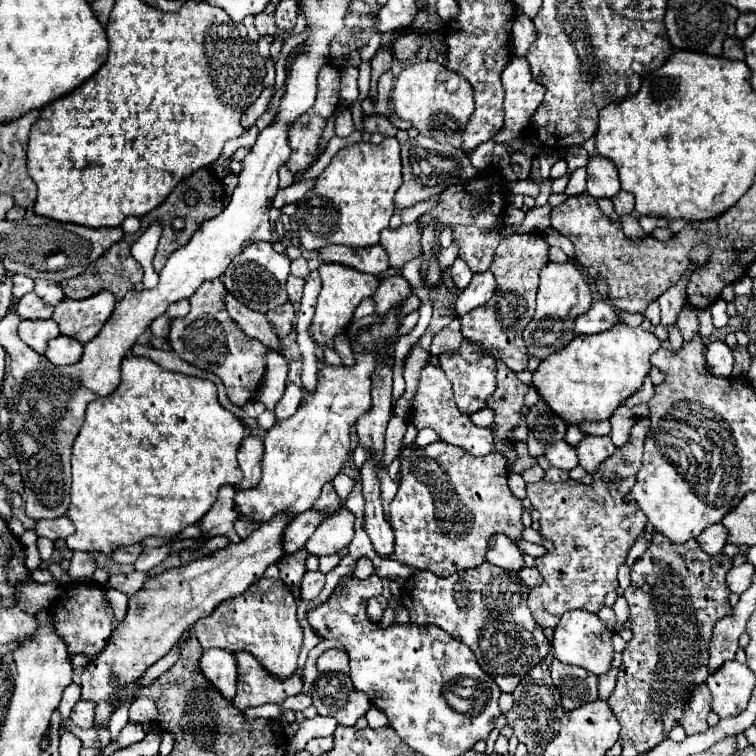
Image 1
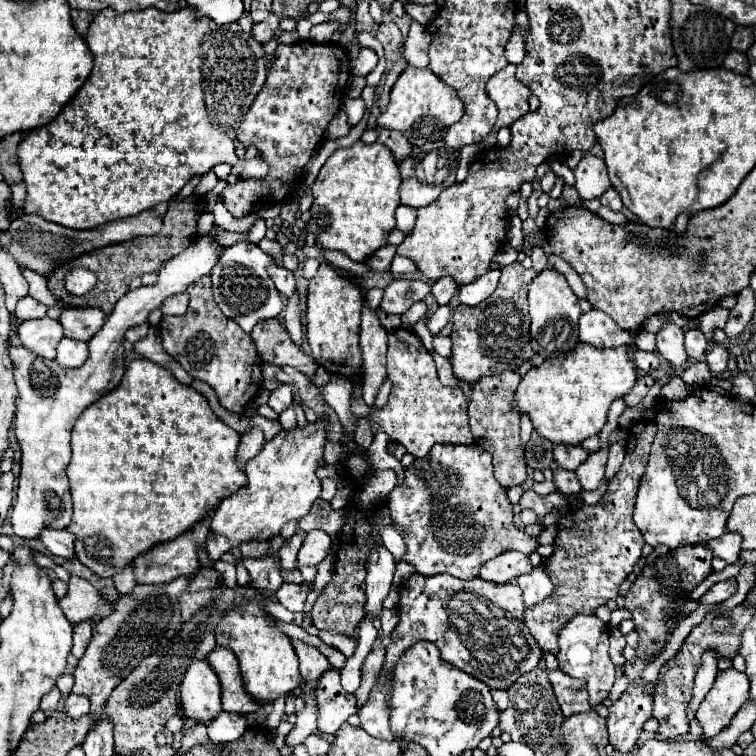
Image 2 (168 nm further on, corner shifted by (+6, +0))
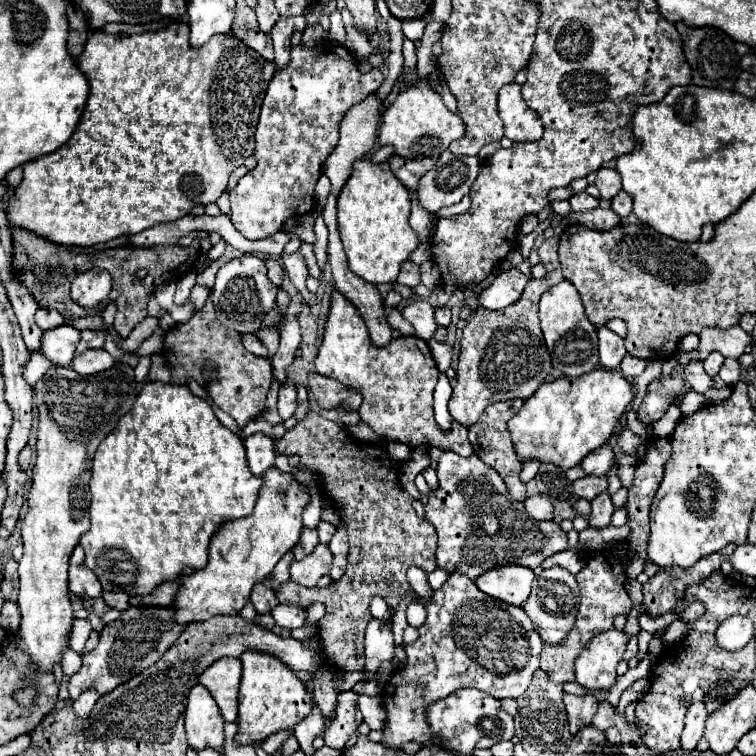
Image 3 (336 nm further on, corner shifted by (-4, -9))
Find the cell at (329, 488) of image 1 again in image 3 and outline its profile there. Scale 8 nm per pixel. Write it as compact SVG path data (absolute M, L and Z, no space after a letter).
M320 522L318 524L318 528L316 528L316 532L318 532L318 538L320 538L320 542L322 544L328 544L330 542L330 538L332 538L332 534L334 534L334 524L330 524L330 522Z

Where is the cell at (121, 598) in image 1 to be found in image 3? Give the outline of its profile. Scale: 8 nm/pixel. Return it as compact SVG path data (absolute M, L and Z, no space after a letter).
M74 620L74 626L72 626L72 638L70 638L70 646L72 646L74 652L82 654L82 648L84 648L84 644L86 644L90 632L92 632L90 620Z

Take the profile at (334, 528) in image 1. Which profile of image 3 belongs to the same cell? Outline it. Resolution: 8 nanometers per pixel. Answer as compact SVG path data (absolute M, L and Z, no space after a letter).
M318 544L314 552L302 560L302 562L292 562L290 566L290 578L302 586L316 586L318 578L330 572L332 566L332 552L326 544Z

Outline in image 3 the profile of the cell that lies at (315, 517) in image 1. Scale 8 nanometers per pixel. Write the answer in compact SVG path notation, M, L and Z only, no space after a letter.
M256 584L256 588L252 590L250 600L252 600L252 604L254 604L254 608L256 608L258 614L268 614L268 612L272 612L272 608L276 604L280 604L278 598L276 598L276 594L270 588L264 588L262 584Z

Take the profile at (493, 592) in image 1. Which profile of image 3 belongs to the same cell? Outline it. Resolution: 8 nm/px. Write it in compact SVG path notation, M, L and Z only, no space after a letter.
M450 574L442 588L434 590L430 600L418 598L418 602L426 608L426 622L418 628L420 636L416 642L406 644L406 662L404 666L388 678L384 690L382 690L382 704L386 710L386 722L382 728L384 744L392 748L402 748L406 742L418 742L428 744L432 740L430 728L424 720L424 710L428 704L446 698L448 694L460 690L460 688L478 688L482 692L492 694L494 698L518 698L526 692L528 684L532 682L532 676L536 670L540 670L540 648L542 640L538 632L532 628L532 622L528 620L528 614L520 606L504 604L502 600L496 600L476 588L476 584L464 576L464 574Z

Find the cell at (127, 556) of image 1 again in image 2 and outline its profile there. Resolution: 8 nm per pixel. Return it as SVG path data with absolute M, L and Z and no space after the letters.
M210 515L202 523L198 523L198 527L194 527L194 531L188 531L186 535L182 535L174 541L160 543L160 545L152 547L148 553L142 553L142 557L138 557L134 561L136 583L138 585L160 585L160 583L170 583L184 575L194 575L194 571L198 569L198 547L202 547L206 543L208 525L210 525Z

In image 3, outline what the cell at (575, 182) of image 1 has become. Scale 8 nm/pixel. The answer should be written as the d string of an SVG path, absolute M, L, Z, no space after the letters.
M580 192L580 194L574 194L570 198L570 204L572 204L574 212L588 212L588 210L594 210L598 206L598 200L588 196L586 192Z

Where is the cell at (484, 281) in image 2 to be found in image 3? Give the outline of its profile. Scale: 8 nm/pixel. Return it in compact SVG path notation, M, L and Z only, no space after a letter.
M510 268L508 272L498 274L498 278L482 290L482 294L478 296L478 304L488 310L502 310L520 298L526 282L526 274L522 274L518 268Z

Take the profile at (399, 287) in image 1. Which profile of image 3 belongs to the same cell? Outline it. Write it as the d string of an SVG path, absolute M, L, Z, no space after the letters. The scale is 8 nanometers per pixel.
M412 300L408 302L408 306L402 308L402 316L404 320L408 320L414 330L416 336L422 340L430 340L434 330L436 330L436 320L434 320L434 308L424 302L424 300Z

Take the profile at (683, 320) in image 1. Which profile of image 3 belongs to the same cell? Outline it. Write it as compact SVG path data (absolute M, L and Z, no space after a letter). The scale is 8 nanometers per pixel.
M710 352L708 358L704 360L704 370L708 372L708 376L716 376L720 366L722 366L722 362L724 362L724 356L720 352Z

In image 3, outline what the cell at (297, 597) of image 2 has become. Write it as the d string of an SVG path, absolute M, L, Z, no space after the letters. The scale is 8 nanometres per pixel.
M278 604L272 616L282 628L298 628L306 622L306 608L296 608L296 604Z

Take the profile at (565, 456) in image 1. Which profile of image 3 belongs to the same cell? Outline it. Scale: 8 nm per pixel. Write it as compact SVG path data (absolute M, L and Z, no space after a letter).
M608 444L592 450L582 462L580 462L580 468L588 474L588 476L604 476L610 466L612 466L612 460L614 460L614 452Z

